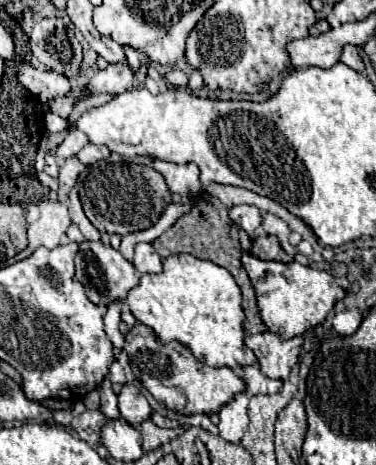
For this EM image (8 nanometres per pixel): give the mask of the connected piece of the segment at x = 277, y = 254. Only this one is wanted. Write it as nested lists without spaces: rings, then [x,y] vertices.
[[[265,235],[265,237],[255,239],[251,255],[255,255],[257,259],[263,259],[263,261],[281,261],[281,263],[291,263],[293,261],[293,257],[289,257],[281,249],[279,239],[275,239],[273,235]]]

